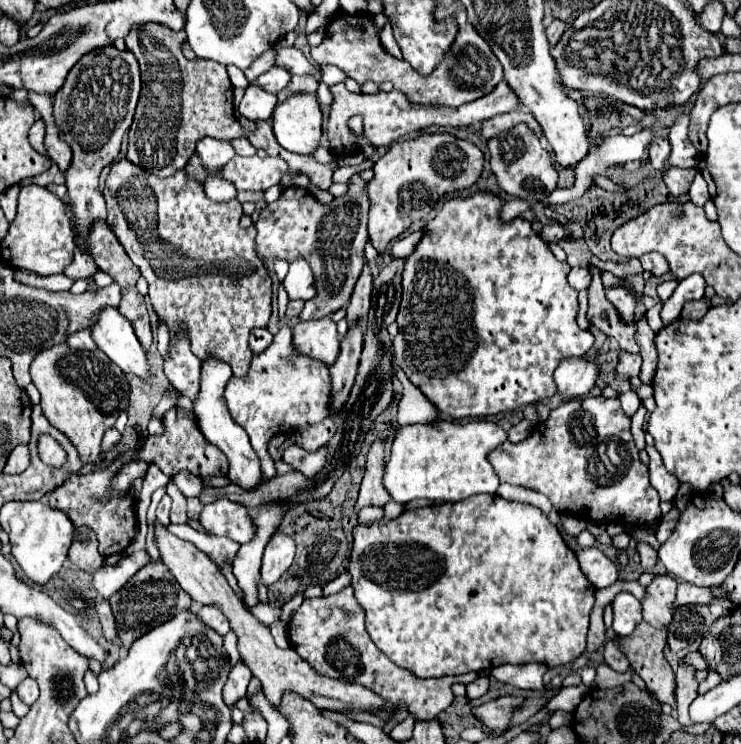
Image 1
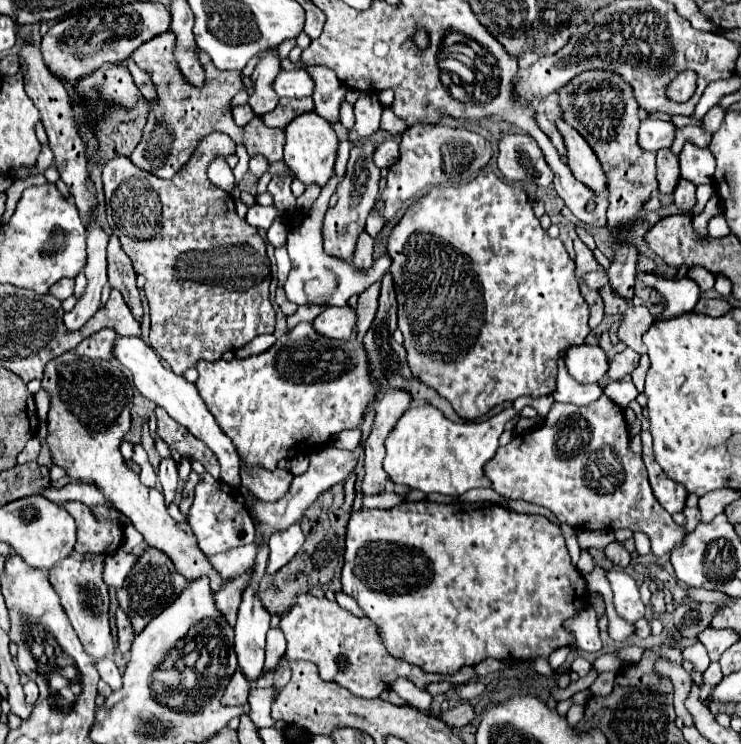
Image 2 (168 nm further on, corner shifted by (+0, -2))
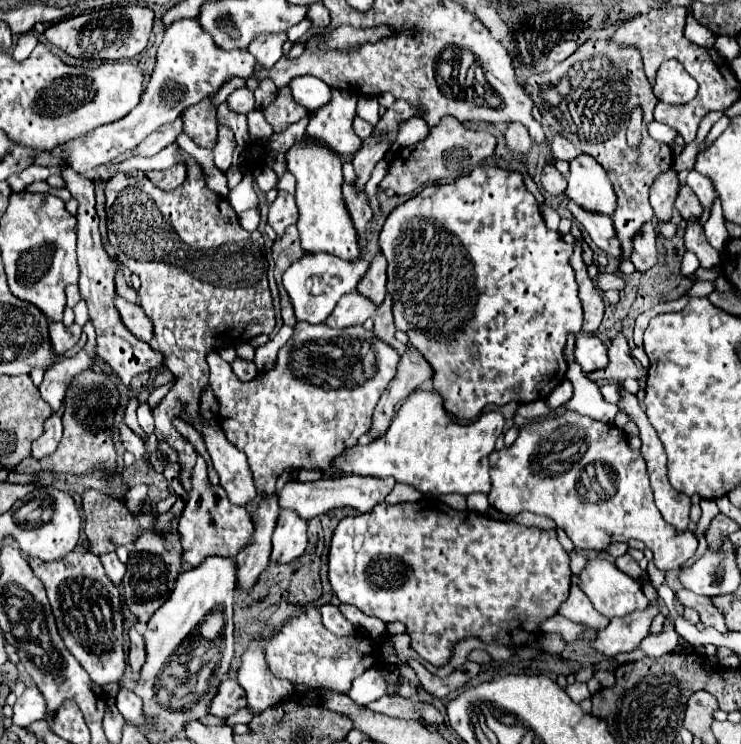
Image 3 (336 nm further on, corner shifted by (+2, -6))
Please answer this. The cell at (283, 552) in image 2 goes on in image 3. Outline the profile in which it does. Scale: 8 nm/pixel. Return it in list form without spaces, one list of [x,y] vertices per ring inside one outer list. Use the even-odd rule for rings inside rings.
[[[281,511],[273,531],[273,563],[291,563],[303,555],[307,547],[307,521],[293,515],[293,511]]]

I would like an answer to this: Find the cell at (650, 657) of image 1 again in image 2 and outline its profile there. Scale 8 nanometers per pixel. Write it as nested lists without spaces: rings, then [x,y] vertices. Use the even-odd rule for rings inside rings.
[[[661,659],[655,663],[655,669],[659,675],[663,677],[669,677],[673,681],[673,687],[675,687],[675,713],[683,719],[683,723],[687,727],[693,727],[693,717],[689,715],[687,707],[685,707],[685,699],[689,697],[689,691],[693,687],[691,683],[691,677],[689,673],[681,667],[681,665],[675,665],[675,663],[669,663],[667,659]]]

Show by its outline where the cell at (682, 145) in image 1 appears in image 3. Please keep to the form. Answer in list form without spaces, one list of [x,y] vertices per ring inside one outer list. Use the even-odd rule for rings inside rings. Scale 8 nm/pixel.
[[[691,169],[689,173],[687,173],[687,177],[685,177],[685,183],[693,189],[693,193],[699,197],[699,201],[701,201],[701,205],[705,207],[705,209],[709,209],[711,207],[711,203],[713,203],[713,199],[715,199],[715,191],[713,191],[713,185],[711,185],[711,181],[705,177],[705,175],[701,175],[699,171],[695,171],[695,169]]]

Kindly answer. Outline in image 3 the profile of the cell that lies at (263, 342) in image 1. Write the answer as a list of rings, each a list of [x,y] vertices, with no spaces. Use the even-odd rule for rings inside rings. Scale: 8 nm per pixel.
[[[235,357],[235,361],[231,363],[231,367],[233,367],[235,375],[237,375],[241,381],[249,381],[249,379],[253,379],[253,377],[257,375],[255,363],[253,363],[253,361],[247,361],[247,359],[243,359],[243,357]]]

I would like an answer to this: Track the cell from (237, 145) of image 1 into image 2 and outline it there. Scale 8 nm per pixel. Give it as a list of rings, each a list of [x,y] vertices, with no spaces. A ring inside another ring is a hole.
[[[257,155],[257,157],[251,157],[251,161],[249,161],[249,171],[255,175],[255,177],[263,177],[263,173],[269,169],[269,161],[265,159],[265,157],[261,157],[261,155]]]

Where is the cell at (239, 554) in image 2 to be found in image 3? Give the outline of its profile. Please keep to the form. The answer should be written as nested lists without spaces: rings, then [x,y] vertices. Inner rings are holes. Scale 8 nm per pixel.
[[[297,323],[295,325],[295,335],[285,343],[285,347],[279,351],[277,355],[277,361],[273,365],[273,369],[269,371],[259,371],[257,377],[253,377],[251,381],[241,381],[231,365],[227,361],[223,361],[219,357],[217,351],[211,351],[211,355],[207,355],[207,363],[209,363],[209,385],[215,393],[215,399],[217,399],[217,423],[221,425],[221,429],[225,431],[225,437],[237,447],[241,449],[245,455],[247,455],[247,463],[249,463],[249,469],[251,469],[251,475],[253,475],[253,483],[255,483],[255,491],[257,491],[257,497],[245,505],[247,513],[253,517],[257,507],[259,507],[259,493],[267,493],[271,495],[271,491],[275,491],[275,479],[283,473],[283,469],[323,469],[329,473],[329,467],[331,467],[331,461],[341,453],[345,451],[347,447],[353,447],[357,443],[357,439],[361,435],[365,435],[371,427],[371,415],[373,415],[373,409],[375,405],[379,403],[379,397],[381,393],[385,391],[387,383],[395,377],[395,371],[397,371],[397,363],[399,363],[399,355],[395,353],[395,349],[387,347],[387,343],[379,343],[379,339],[375,339],[373,331],[365,331],[363,327],[347,327],[347,331],[335,331],[327,325],[311,325],[311,323]]]

